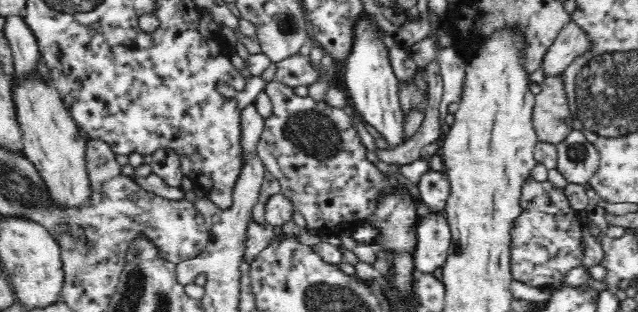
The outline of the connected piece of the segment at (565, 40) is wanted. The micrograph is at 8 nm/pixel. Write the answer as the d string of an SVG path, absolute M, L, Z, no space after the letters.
M571 21L558 34L544 55L540 65L544 78L560 76L584 49L586 49L586 36L582 35L582 31L579 31Z

